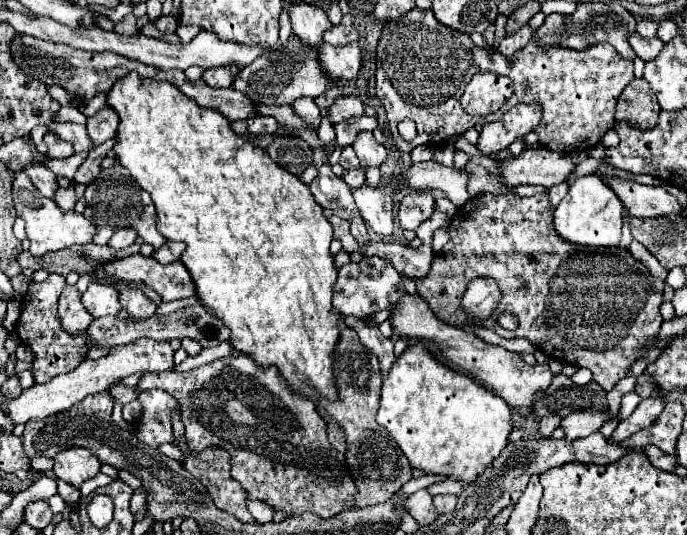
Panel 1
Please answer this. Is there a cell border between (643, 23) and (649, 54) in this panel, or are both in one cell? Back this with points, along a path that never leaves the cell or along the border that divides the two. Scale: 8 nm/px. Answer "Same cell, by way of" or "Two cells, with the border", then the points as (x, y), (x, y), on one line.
Two cells, with the border (636, 33), (638, 33), (640, 36), (645, 36), (646, 38), (657, 37)

